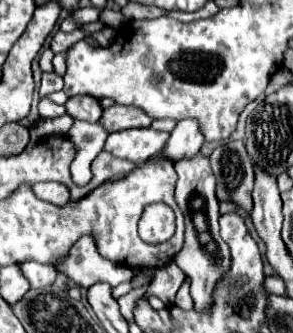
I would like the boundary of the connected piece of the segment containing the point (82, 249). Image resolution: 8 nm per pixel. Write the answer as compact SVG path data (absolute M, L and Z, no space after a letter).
M93 235L81 237L73 247L65 261L59 263L59 271L65 273L75 285L89 289L93 283L109 283L111 287L131 281L133 271L129 267L121 267L111 259L105 259L95 245Z

